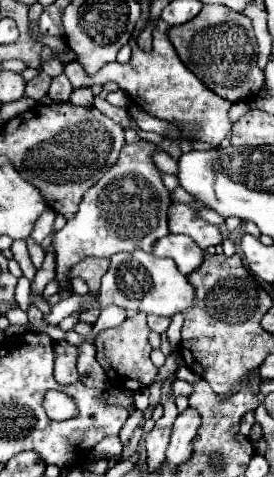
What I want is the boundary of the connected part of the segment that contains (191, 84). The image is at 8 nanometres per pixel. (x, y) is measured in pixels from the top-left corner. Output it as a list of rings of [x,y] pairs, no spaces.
[[[159,20],[153,30],[153,50],[143,52],[141,48],[135,46],[133,58],[127,64],[111,62],[111,64],[103,66],[93,78],[89,78],[87,74],[83,74],[83,68],[79,62],[69,62],[69,64],[65,64],[65,74],[71,80],[73,88],[115,82],[119,88],[129,92],[133,104],[139,104],[139,108],[147,110],[149,114],[153,114],[161,120],[181,124],[183,126],[181,132],[189,140],[199,140],[199,142],[207,142],[211,146],[219,146],[221,140],[231,130],[231,122],[229,122],[231,102],[227,102],[225,98],[219,98],[215,92],[207,90],[207,86],[203,82],[199,82],[195,78],[195,74],[191,74],[183,66],[183,62],[177,58],[177,52],[165,34],[167,28],[169,26],[163,20]]]

